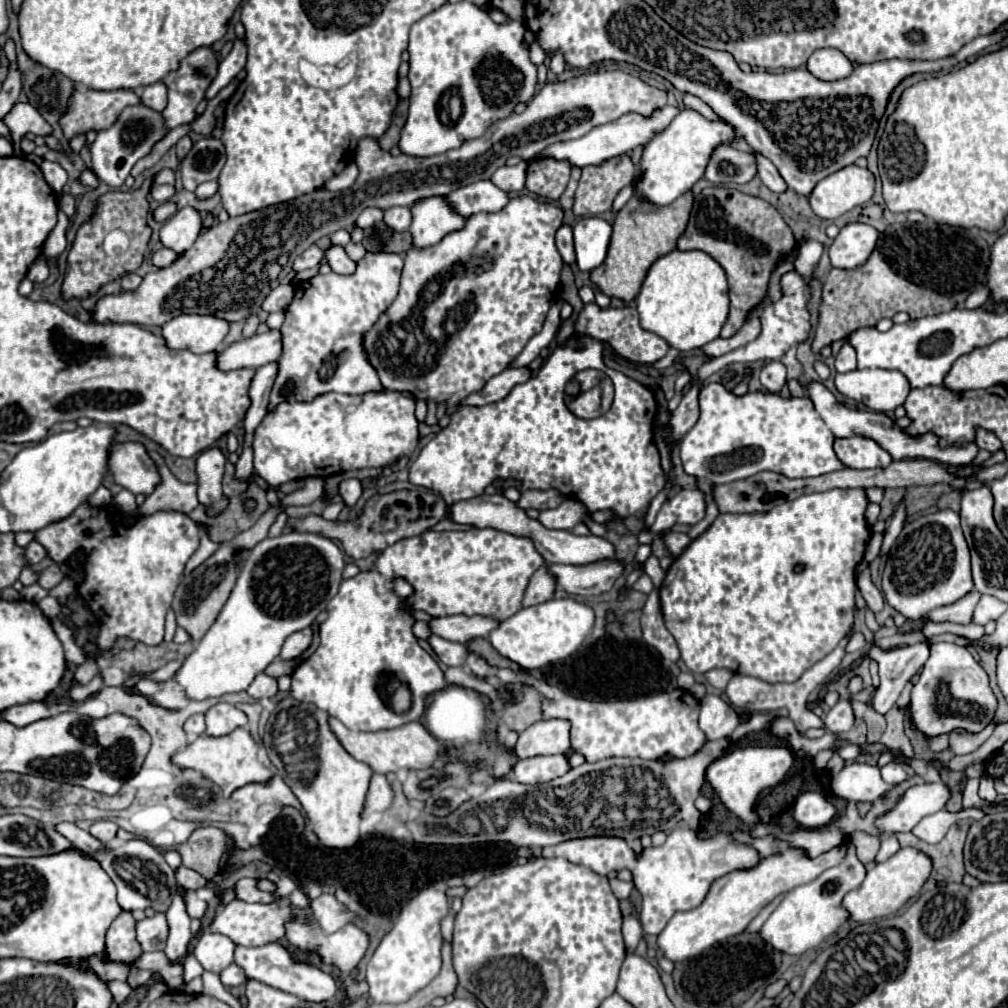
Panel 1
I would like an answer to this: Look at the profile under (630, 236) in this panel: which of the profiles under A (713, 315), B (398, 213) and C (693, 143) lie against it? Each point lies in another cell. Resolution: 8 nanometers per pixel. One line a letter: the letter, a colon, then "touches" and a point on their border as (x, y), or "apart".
A: touches (648, 269)
B: apart
C: touches (656, 203)

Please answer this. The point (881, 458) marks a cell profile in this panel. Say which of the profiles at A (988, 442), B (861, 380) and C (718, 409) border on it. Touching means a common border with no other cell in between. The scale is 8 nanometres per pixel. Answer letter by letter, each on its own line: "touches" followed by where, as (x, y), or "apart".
A: apart
B: apart
C: touches (835, 453)

